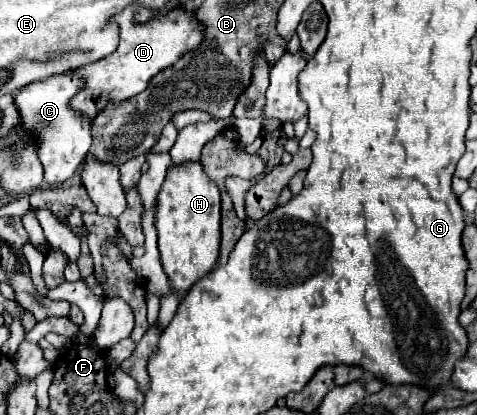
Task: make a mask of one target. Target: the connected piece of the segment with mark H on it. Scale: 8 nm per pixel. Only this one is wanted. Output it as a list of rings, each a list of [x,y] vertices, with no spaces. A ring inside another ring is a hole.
[[[202,164],[168,172],[158,194],[156,230],[164,272],[174,292],[188,292],[196,280],[216,266],[220,256],[220,190],[202,172]]]

